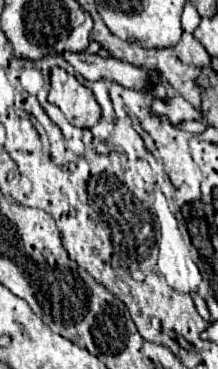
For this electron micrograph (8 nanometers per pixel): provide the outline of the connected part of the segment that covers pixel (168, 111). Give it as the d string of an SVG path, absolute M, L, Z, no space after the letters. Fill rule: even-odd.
M171 90L171 102L159 102L159 98L151 100L149 106L153 116L167 116L171 124L183 122L183 120L201 120L201 112L195 110L185 98L181 98L175 90Z

